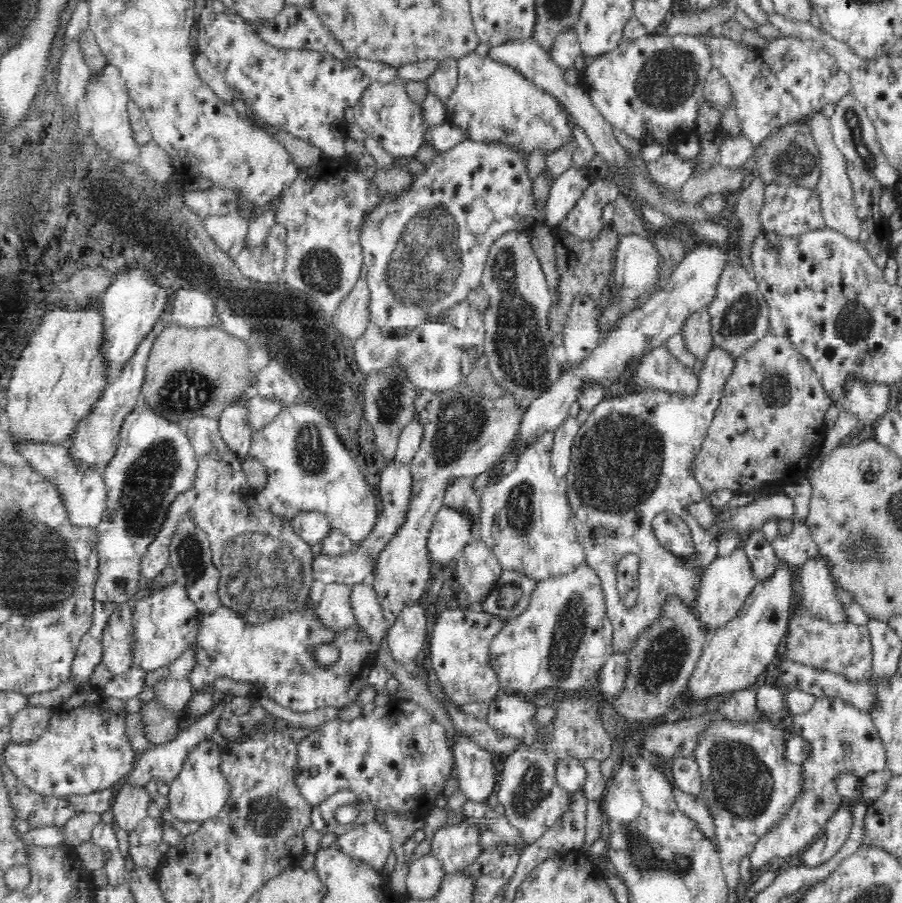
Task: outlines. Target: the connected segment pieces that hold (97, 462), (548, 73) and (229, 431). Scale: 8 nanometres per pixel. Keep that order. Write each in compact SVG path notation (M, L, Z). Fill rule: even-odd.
M148 334L140 343L136 352L128 359L121 371L118 371L112 384L106 388L100 398L91 406L90 412L76 424L70 437L64 442L67 448L67 461L71 462L75 469L83 472L98 473L98 468L111 465L116 458L121 444L122 425L126 422L128 414L141 401L147 362L153 349L156 335Z
M533 38L509 40L499 43L496 46L490 47L487 57L516 69L528 80L531 80L538 89L550 94L550 97L556 99L558 104L560 104L568 116L570 116L571 122L577 123L586 131L597 154L603 156L607 162L611 162L612 164L616 164L617 162L617 164L620 164L620 162L624 162L624 160L633 159L633 157L624 150L624 147L616 141L616 136L614 136L614 132L612 131L613 126L592 102L590 92L586 90L585 86L580 84L568 84L564 79L562 69L550 61L547 50L538 45Z
M246 399L229 406L218 420L220 435L226 442L228 449L234 452L241 460L249 458L250 436L252 432L246 425L246 409L243 404Z

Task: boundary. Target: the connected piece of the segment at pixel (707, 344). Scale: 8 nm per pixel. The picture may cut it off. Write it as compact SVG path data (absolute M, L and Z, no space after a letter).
M709 307L691 314L684 323L682 335L687 349L699 360L704 361L715 346L712 325Z

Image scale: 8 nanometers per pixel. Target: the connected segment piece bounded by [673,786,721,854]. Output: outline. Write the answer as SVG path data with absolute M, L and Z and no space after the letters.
M674 786L673 793L679 809L694 823L694 828L702 834L702 838L712 845L713 852L721 853L721 847L716 834L716 823L702 798L687 795Z

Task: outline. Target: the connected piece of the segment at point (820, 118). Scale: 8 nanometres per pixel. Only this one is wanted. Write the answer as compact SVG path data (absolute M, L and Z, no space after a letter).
M823 113L814 114L809 121L810 134L820 157L820 174L816 189L822 205L822 214L825 218L825 226L836 230L852 240L857 240L861 233L861 223L856 214L856 205L852 179L847 171L847 160L834 140L831 117Z

